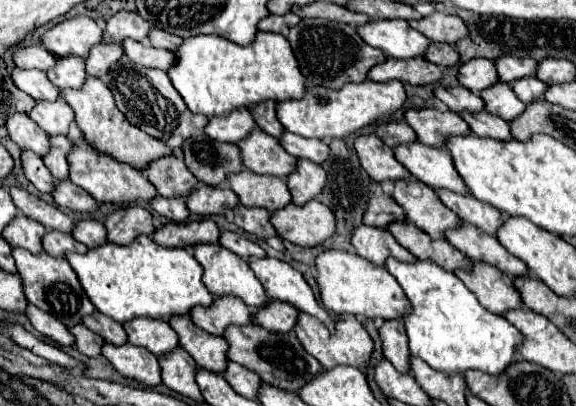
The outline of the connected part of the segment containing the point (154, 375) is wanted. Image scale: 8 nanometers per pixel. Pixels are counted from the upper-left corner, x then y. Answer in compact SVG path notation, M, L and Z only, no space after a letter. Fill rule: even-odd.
M104 344L104 356L114 364L114 368L130 380L140 382L142 386L158 386L162 384L162 370L158 364L158 358L138 346L126 344L126 346L114 346Z

